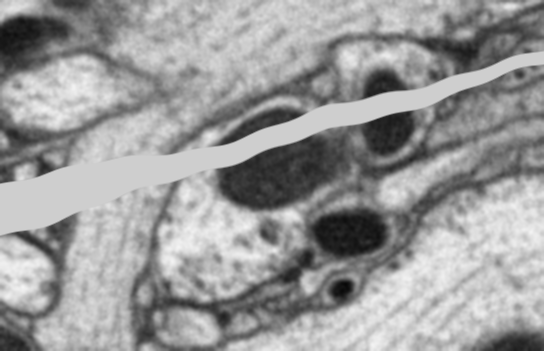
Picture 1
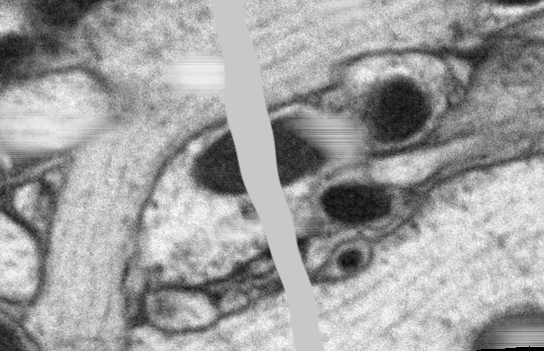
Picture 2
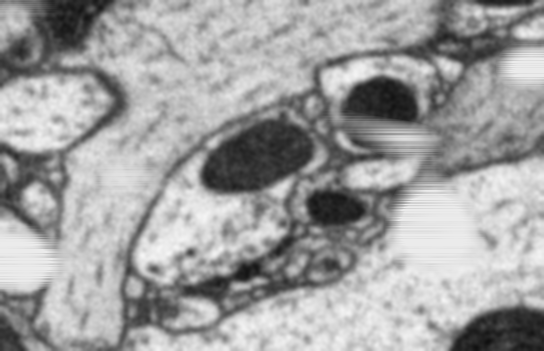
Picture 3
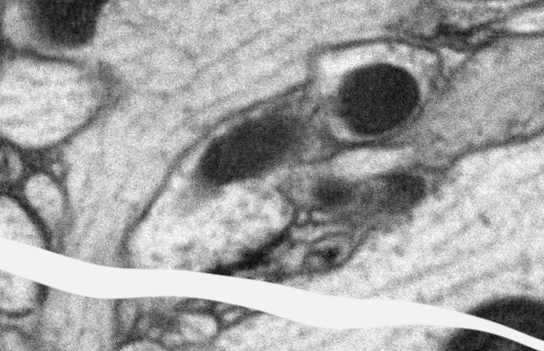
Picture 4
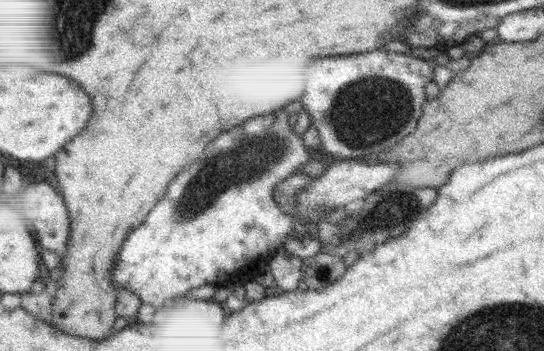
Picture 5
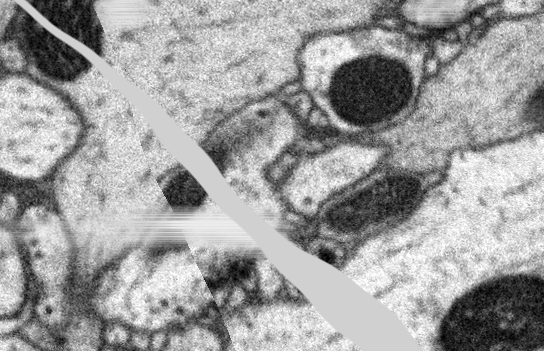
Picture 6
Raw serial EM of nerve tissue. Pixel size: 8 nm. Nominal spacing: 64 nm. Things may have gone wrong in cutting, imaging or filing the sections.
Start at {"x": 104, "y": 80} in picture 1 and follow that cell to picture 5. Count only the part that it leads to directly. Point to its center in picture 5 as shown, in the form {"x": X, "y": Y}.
{"x": 31, "y": 115}

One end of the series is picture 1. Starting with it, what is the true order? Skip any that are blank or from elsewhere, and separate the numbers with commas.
1, 2, 3, 4, 5, 6

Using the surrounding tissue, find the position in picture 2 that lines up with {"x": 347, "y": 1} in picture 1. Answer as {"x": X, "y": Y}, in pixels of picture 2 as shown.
{"x": 365, "y": 19}

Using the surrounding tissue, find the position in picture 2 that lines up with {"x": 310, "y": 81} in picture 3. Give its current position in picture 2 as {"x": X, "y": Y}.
{"x": 324, "y": 78}

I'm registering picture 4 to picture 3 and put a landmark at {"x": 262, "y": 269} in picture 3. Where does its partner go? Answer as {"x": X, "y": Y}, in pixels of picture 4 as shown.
{"x": 265, "y": 257}

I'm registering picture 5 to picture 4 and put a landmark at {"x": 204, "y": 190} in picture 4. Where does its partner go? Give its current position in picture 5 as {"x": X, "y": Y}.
{"x": 202, "y": 199}

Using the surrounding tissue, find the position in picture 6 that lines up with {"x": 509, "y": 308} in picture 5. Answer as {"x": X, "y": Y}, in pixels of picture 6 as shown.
{"x": 515, "y": 285}

